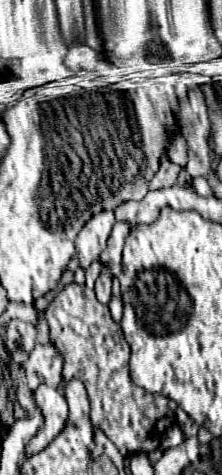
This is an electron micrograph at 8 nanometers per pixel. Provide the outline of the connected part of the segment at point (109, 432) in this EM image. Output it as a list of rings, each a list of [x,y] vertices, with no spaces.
[[[70,283],[52,299],[44,317],[50,327],[50,341],[64,359],[64,371],[72,371],[72,377],[80,379],[88,391],[92,425],[102,429],[124,457],[158,449],[164,431],[174,423],[176,403],[132,383],[128,375],[130,345],[120,325],[110,317],[108,305],[98,303],[86,285]]]

